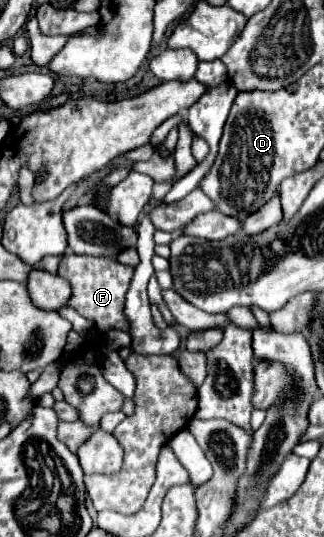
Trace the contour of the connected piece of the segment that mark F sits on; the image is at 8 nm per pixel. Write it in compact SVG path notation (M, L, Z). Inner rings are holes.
M67 253L61 261L59 275L71 283L71 299L67 301L67 307L75 309L79 315L93 321L95 329L101 333L107 333L111 329L127 333L127 317L123 315L123 303L127 287L131 283L133 267L123 265L111 257L89 257Z

